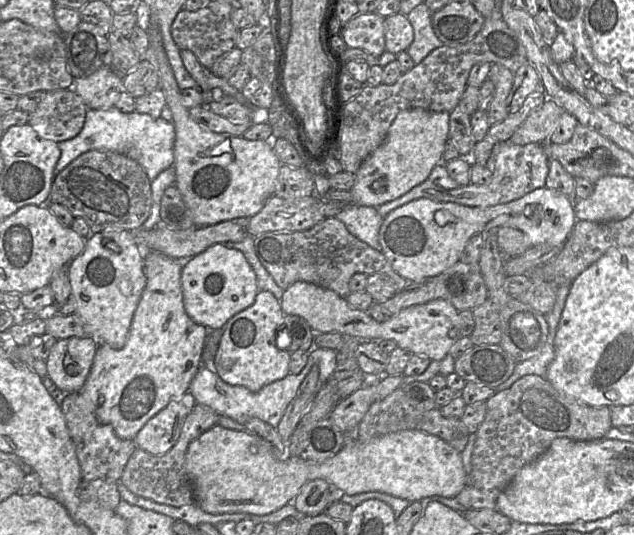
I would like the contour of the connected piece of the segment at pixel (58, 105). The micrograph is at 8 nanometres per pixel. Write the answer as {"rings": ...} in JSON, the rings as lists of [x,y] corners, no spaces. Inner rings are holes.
{"rings":[[[73,90],[46,91],[36,109],[29,114],[28,124],[44,139],[62,142],[77,136],[83,128],[88,106]]]}

